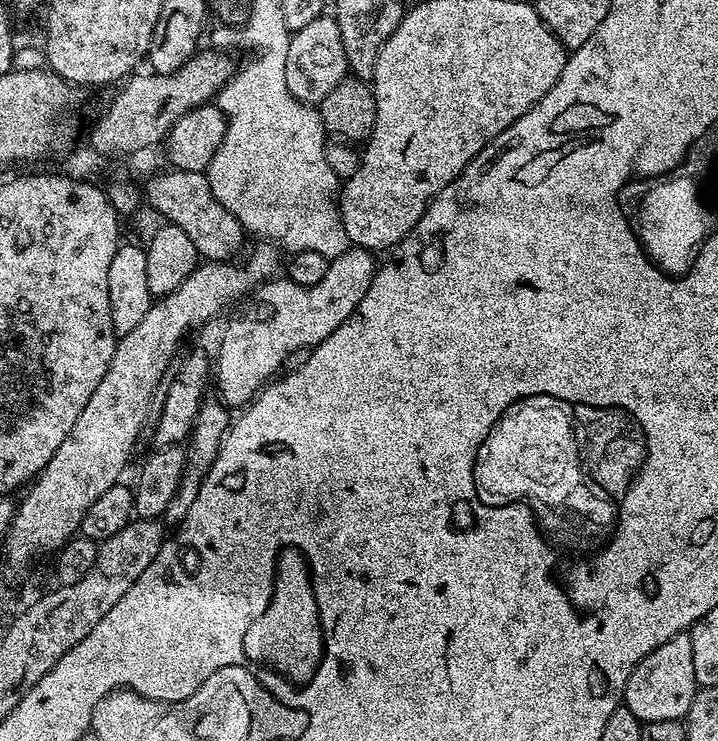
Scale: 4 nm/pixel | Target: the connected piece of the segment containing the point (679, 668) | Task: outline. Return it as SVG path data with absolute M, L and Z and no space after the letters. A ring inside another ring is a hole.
M679 632L674 634L674 638L670 638L670 642L662 642L662 646L658 646L658 650L650 650L650 654L646 654L646 658L642 658L642 662L638 662L638 666L634 666L624 687L622 703L628 707L630 714L634 714L634 718L638 718L644 724L666 722L667 720L683 721L688 715L697 691L698 685L694 678L694 658L692 657L690 638L688 632Z

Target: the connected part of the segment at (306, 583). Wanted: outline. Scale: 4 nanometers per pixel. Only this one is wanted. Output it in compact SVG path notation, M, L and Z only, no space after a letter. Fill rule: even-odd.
M281 548L276 557L276 581L272 587L272 597L262 610L246 626L244 639L245 657L253 665L265 664L280 676L300 684L311 681L318 670L325 650L324 632L320 628L320 611L312 589L312 574L305 553L299 548Z

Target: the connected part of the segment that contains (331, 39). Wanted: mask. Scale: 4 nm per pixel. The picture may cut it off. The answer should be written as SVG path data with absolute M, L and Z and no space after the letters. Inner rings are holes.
M331 15L314 18L310 26L302 26L302 30L291 33L286 50L286 86L294 98L303 104L318 106L322 98L326 98L326 94L348 75L346 50L342 50L342 30L338 30L338 22Z

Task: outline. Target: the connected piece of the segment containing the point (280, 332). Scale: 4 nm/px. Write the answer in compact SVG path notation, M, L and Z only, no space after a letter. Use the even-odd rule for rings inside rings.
M352 246L328 261L328 269L322 282L317 282L314 286L307 288L298 286L287 278L273 278L243 297L239 305L241 308L233 314L224 328L220 353L214 356L214 388L220 391L219 399L232 410L247 405L259 393L262 385L271 381L283 369L284 359L290 354L290 350L298 350L299 347L313 349L330 338L330 334L334 334L334 330L338 330L338 326L342 326L346 318L354 314L358 302L362 302L366 290L370 290L370 282L378 267L377 261L372 261L372 256L369 249Z

